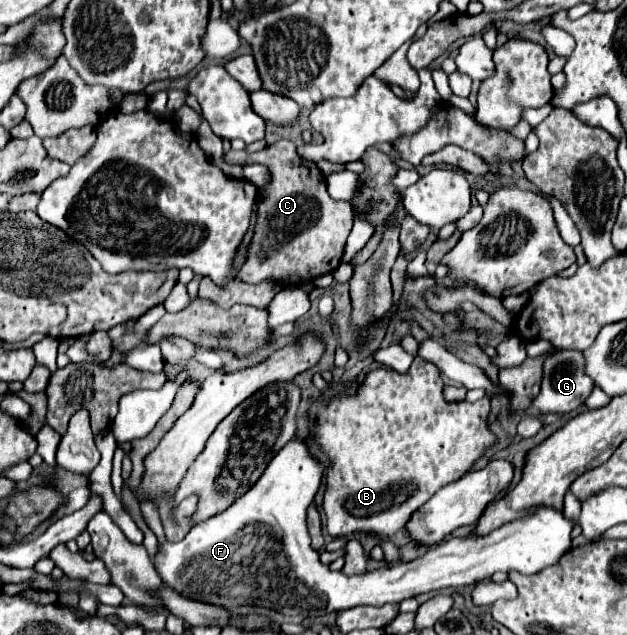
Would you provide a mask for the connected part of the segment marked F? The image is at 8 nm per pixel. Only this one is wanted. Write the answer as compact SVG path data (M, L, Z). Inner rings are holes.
M289 442L289 446L285 446L275 458L273 462L269 462L265 474L259 478L259 482L249 490L249 494L243 494L233 506L229 506L229 510L209 518L207 522L199 522L195 524L187 536L183 540L177 540L177 542L163 542L159 544L159 550L153 558L153 566L155 570L159 572L161 580L165 582L165 586L173 588L175 592L179 592L181 596L185 598L193 598L193 600L201 600L201 602L209 602L209 604L217 604L217 606L225 606L225 608L237 608L237 606L263 606L263 608L273 608L273 610L279 610L281 614L285 616L307 616L307 618L317 618L317 616L323 616L323 614L329 614L329 612L335 612L335 610L347 610L347 608L355 608L355 606L365 606L365 604L371 604L371 606L383 606L383 604L399 604L401 600L405 598L413 598L417 594L425 594L425 592L437 592L437 590L443 590L443 588L459 588L459 586L467 586L467 584L477 584L479 580L483 580L485 576L491 576L493 572L509 572L509 570L519 570L521 574L535 574L535 572L541 572L543 568L547 566L553 566L569 548L571 548L571 528L573 524L569 520L563 518L563 512L557 512L553 508L537 508L533 514L525 516L525 518L519 518L517 522L509 522L501 528L497 528L495 532L487 534L487 536L467 536L467 538L449 538L437 546L431 546L429 552L421 558L415 558L407 564L399 564L399 566L391 566L391 568L377 568L377 570L365 570L361 574L355 574L355 576L345 576L341 570L333 572L329 566L325 566L321 560L319 560L319 554L311 548L311 538L307 534L307 524L305 524L305 512L309 508L309 504L313 502L315 498L315 492L319 490L319 484L321 484L321 476L323 476L323 466L313 460L313 456L309 454L307 446L303 442Z

